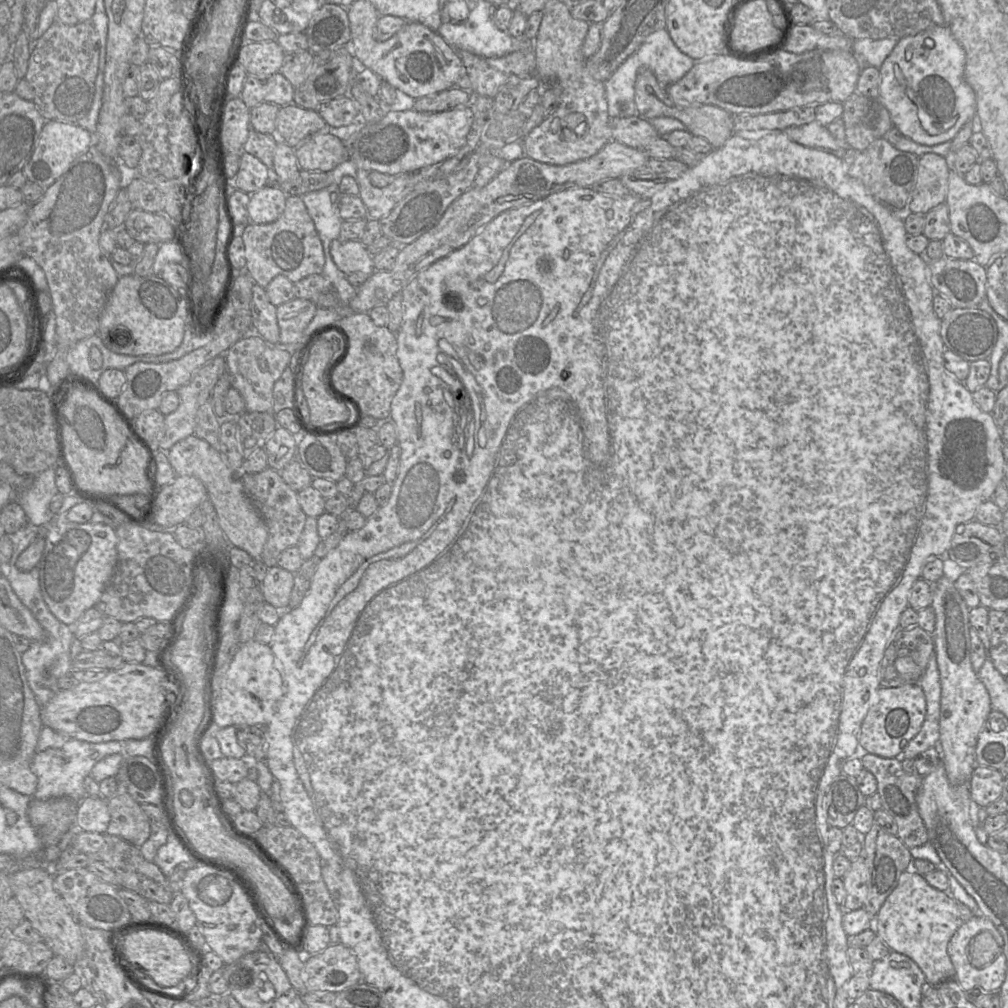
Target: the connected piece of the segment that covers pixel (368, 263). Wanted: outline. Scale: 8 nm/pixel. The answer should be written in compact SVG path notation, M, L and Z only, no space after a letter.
M334 239L330 244L330 254L337 267L346 275L354 272L371 275L375 271L373 256L359 240Z

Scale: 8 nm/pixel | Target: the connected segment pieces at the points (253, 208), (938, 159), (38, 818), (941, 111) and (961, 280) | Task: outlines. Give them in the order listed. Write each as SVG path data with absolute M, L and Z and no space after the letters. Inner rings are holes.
M268 184L250 194L247 205L249 221L254 224L271 223L285 209L287 195L275 184Z
M935 153L919 157L918 176L907 211L926 215L944 203L948 193L949 167L946 158Z
M64 796L48 800L31 800L27 816L43 847L57 845L75 823L79 803Z
M946 25L903 37L879 68L877 102L889 111L893 126L897 127L904 137L926 146L952 141L966 123L976 120L976 96L965 80L965 64L965 51Z
M942 256L929 262L930 282L953 308L977 308L986 298L986 267L975 260Z

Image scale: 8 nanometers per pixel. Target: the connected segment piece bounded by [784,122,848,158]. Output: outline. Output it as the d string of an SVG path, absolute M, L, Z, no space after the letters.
M818 122L790 127L784 132L792 141L800 145L828 151L841 158L843 158L848 148L846 143L838 142L830 134L827 126L823 126Z

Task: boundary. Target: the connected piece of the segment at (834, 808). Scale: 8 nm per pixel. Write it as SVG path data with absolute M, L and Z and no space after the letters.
M841 774L825 796L825 815L829 826L843 829L850 825L865 799L856 777Z

